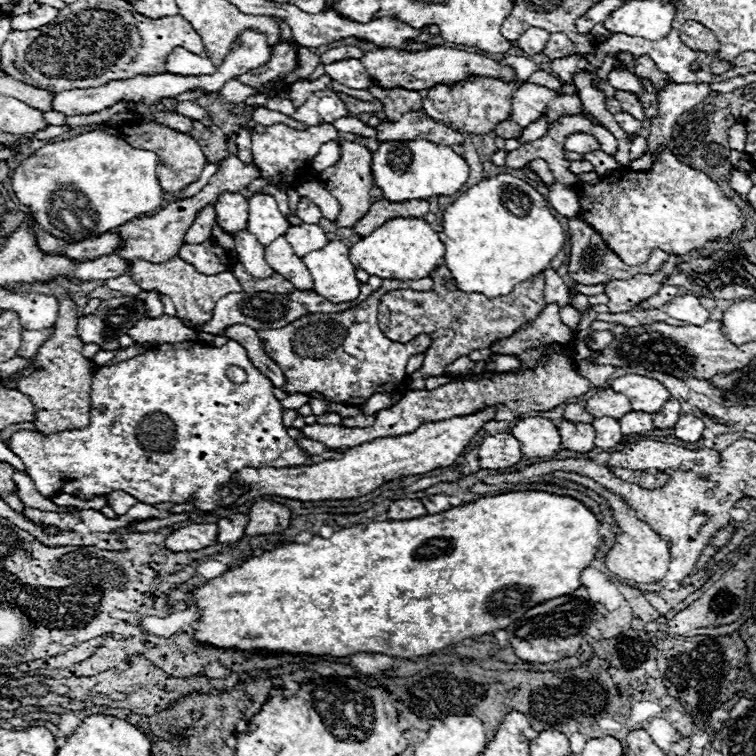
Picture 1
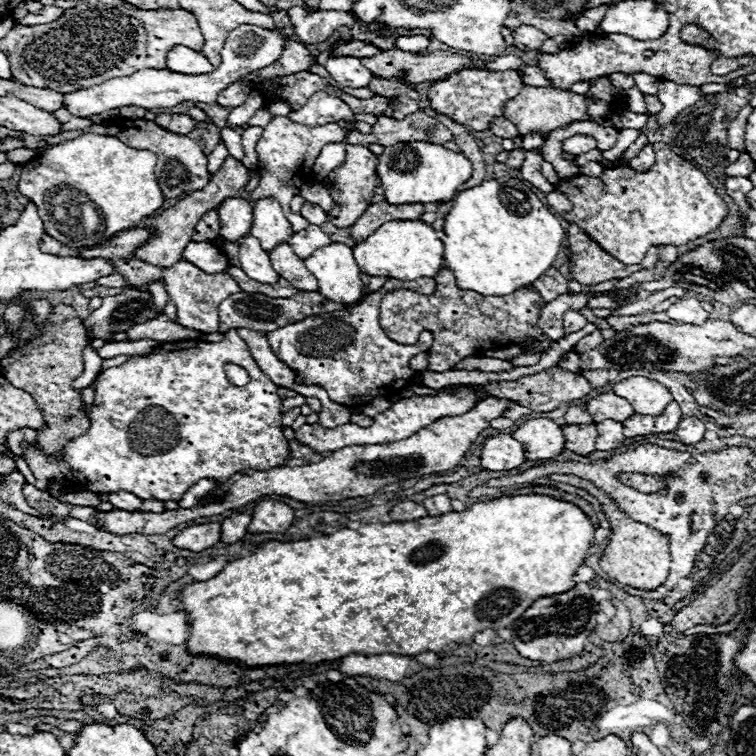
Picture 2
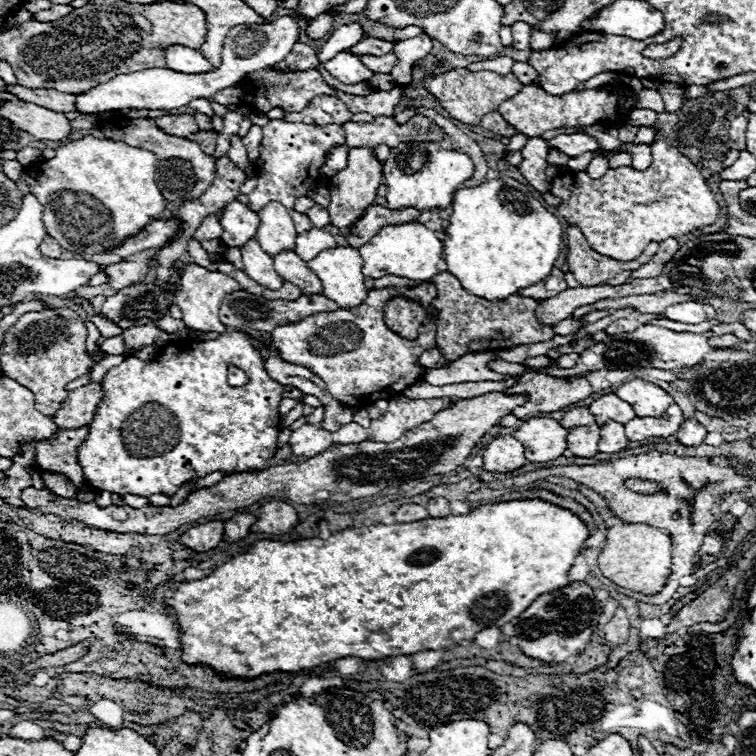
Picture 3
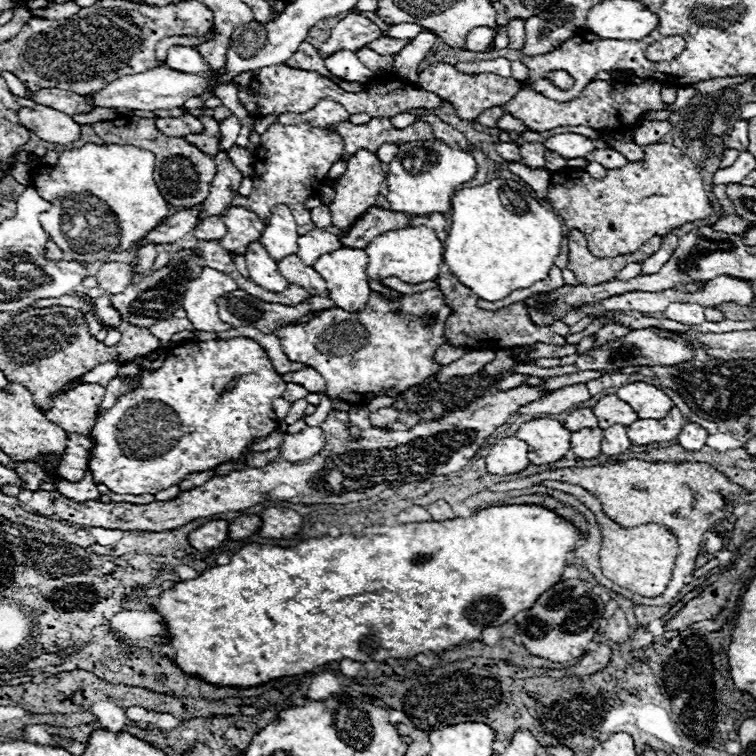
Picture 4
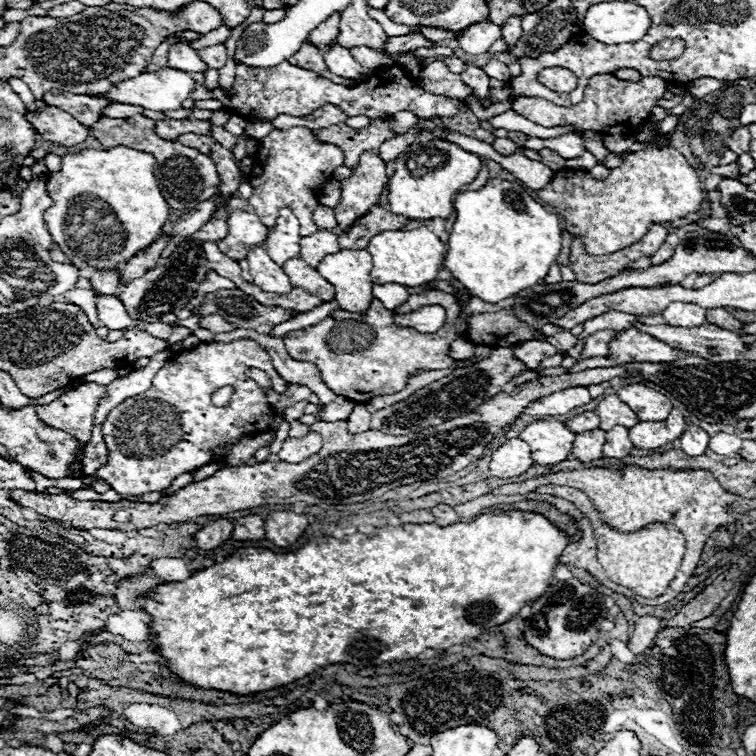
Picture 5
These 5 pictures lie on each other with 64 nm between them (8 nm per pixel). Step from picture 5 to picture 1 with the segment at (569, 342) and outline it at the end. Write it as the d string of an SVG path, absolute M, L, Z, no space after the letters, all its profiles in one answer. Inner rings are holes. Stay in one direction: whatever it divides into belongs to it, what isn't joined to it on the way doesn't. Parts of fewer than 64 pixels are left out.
M438 266L432 270L434 286L428 292L414 290L394 290L382 296L380 302L380 328L392 341L406 343L418 334L428 334L432 344L424 352L424 364L420 370L412 372L406 380L410 390L422 390L424 380L430 376L442 376L444 368L460 356L468 356L472 350L488 348L494 340L502 340L512 336L524 322L536 318L546 302L542 298L544 292L544 276L536 274L532 280L524 284L516 284L516 288L500 298L486 298L476 292L462 292L456 288L452 280L452 272L446 266Z

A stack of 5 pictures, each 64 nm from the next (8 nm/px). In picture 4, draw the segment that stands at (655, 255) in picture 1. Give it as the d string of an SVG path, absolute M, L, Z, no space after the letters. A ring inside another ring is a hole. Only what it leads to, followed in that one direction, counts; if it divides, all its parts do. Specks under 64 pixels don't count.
M570 230L568 232L568 246L570 246L570 254L568 254L568 268L576 274L576 280L580 284L602 284L608 280L614 280L616 274L632 262L644 262L648 256L652 256L658 248L660 248L662 238L654 236L652 240L648 240L648 244L644 244L644 248L640 248L640 252L632 254L632 256L616 256L616 258L596 258L590 254L586 238L582 232L578 230Z

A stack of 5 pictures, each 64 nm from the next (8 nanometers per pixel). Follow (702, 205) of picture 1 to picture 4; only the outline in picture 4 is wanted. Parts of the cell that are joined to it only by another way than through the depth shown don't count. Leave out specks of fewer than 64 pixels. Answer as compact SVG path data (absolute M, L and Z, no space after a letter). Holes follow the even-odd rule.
M656 142L644 146L646 162L628 162L622 168L608 170L608 174L602 180L596 180L588 176L584 170L574 170L574 168L562 168L554 172L548 184L548 200L552 208L556 210L558 216L562 216L564 224L570 230L580 230L584 232L584 238L588 242L588 248L594 256L598 258L614 258L614 256L624 256L624 254L634 254L644 246L652 236L668 236L674 232L674 228L680 228L682 224L694 222L694 220L704 220L710 218L714 212L712 200L708 198L702 176L696 170L694 162L688 160L676 146L668 142Z

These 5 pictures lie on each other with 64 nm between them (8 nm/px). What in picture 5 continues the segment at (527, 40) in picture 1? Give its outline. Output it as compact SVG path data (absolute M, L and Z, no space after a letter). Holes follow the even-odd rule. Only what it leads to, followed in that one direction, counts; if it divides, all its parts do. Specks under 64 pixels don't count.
M510 16L506 24L502 24L502 38L506 40L508 46L516 46L516 42L522 36L522 26L520 26L520 16Z

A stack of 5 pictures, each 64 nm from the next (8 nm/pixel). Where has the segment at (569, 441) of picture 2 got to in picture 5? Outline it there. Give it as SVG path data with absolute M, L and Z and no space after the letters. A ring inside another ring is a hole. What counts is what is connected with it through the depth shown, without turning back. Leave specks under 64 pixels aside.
M596 430L596 432L580 432L574 438L574 446L572 446L572 454L582 460L582 462L592 462L602 458L602 446L606 442L604 438L604 430Z

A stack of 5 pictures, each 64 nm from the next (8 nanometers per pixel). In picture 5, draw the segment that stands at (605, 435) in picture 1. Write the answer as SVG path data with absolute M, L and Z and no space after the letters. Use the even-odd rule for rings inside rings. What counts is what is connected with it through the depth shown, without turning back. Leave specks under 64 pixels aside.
M614 426L612 430L606 432L606 444L602 448L602 454L606 458L622 458L630 454L632 442L628 438L628 428L624 426Z

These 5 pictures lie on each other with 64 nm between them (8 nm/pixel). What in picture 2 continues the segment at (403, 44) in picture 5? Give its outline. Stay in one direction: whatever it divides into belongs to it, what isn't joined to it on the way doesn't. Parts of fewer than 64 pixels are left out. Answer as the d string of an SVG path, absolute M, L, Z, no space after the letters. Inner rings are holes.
M350 42L344 46L334 48L332 56L356 56L356 58L366 58L366 56L374 56L376 52L380 52L378 48L366 44L366 42Z

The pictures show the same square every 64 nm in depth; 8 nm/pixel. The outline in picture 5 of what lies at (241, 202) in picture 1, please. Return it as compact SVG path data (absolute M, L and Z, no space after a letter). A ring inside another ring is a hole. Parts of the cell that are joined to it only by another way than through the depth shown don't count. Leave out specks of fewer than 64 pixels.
M232 210L228 216L228 236L218 240L218 248L232 256L232 260L242 260L252 244L262 244L266 240L268 228L252 214L244 210Z

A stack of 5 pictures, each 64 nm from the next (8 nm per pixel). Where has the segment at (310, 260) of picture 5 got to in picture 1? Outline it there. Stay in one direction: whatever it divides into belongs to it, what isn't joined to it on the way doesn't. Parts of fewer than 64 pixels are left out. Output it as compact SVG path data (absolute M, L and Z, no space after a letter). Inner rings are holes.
M300 224L300 226L290 226L286 232L286 240L292 244L296 256L304 256L312 250L318 250L328 244L328 238L324 230L318 224Z

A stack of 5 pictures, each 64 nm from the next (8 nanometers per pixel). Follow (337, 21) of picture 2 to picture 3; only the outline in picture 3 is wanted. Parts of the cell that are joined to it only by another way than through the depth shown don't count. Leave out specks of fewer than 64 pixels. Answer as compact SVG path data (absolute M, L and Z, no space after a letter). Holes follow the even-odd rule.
M322 12L320 16L306 20L304 34L312 40L318 40L318 38L324 38L326 34L330 34L332 26L334 26L334 12Z

